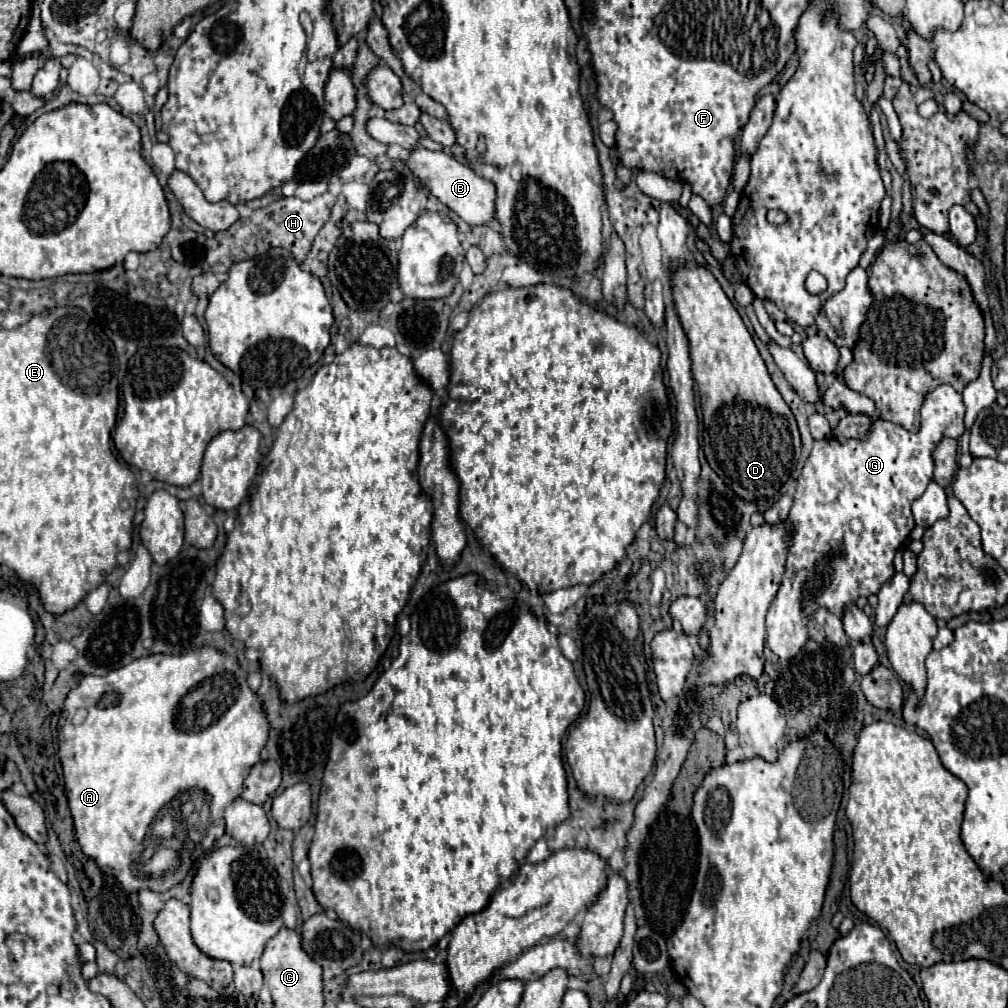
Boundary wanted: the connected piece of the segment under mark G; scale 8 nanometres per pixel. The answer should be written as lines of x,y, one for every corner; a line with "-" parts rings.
941,385
937,387
935,391
931,391
927,397
925,397
925,403
921,407
921,429
919,433
909,433
905,431
903,427
891,423
891,421
883,421
883,419
877,419
873,421
871,425
871,431
867,433
865,439
847,439
845,443
839,443
835,437
833,439
823,439
823,441
815,441
813,445
813,451
797,479
797,493
793,497
793,507
789,511
789,525
787,525
787,539
789,539
789,549
787,549
787,563
785,563
785,573
783,573
783,583
779,587
779,593
775,597
775,605
771,603
769,607
769,613
767,613
767,647
781,659
781,661
789,661
791,657
797,657
803,647
807,645
809,641
809,619
815,615
815,611
819,609
827,609
831,613
835,613
837,617
843,617
845,613
845,607
855,603
861,595
863,597
869,597
873,593
879,591
879,587
895,573
893,569
893,557
895,557
895,551
899,549
899,545
909,537
909,533
913,531
915,523
913,523
913,515
911,515
911,503
923,495
923,491
927,489
927,485
933,481
933,471
935,471
935,461
933,461
933,451
935,451
935,445
945,439
945,437
951,437
951,439
959,439
961,433
963,433
963,415
965,415
965,405
963,405
963,399
961,399
961,393
953,391
951,385

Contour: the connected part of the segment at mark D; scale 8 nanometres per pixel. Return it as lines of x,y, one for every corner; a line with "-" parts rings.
683,267
673,275
671,289
673,289
673,301
681,325
691,345
691,361
693,361
691,371
693,371
693,379
699,385
701,411
705,423
703,429
705,457
711,469
719,473
719,477
735,493
735,497
751,503
763,501
771,505
775,495
779,493
779,487
783,487
785,481
791,477
791,471
795,471
797,461
801,457
801,437
799,437
797,421
789,405
783,401
783,397
779,397
779,391
775,389
775,383
769,377
765,361
761,359
751,333
747,331
733,303
723,293
717,279
705,267
697,267
697,269

